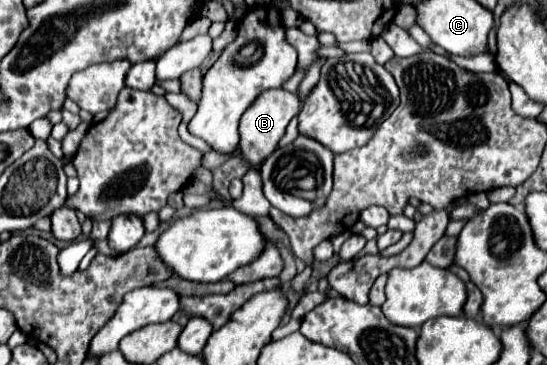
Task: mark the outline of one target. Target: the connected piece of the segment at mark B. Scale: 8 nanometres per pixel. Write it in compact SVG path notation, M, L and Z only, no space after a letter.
M271 89L271 91L261 93L241 117L241 123L239 123L241 155L239 155L239 159L243 163L247 163L249 167L255 167L261 161L265 161L277 149L279 139L285 135L289 121L299 113L299 109L301 109L301 101L295 93L289 93L285 89Z

